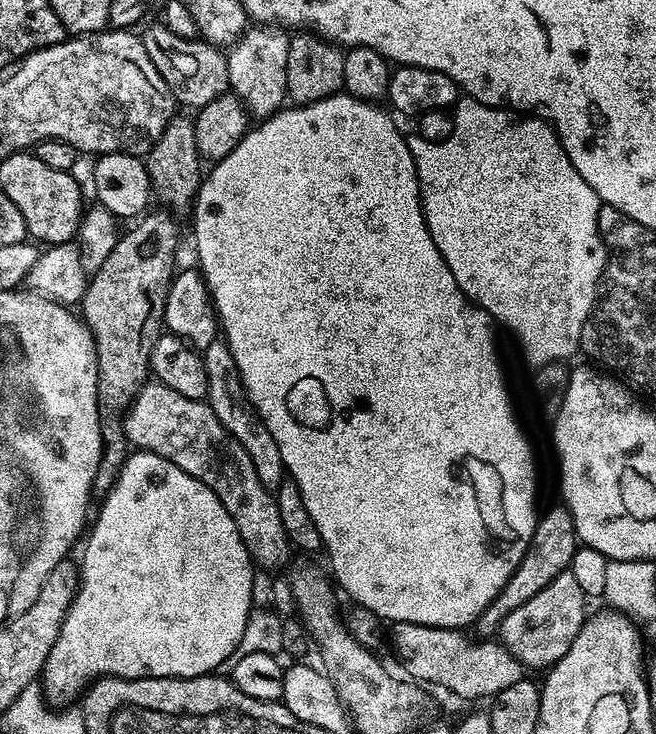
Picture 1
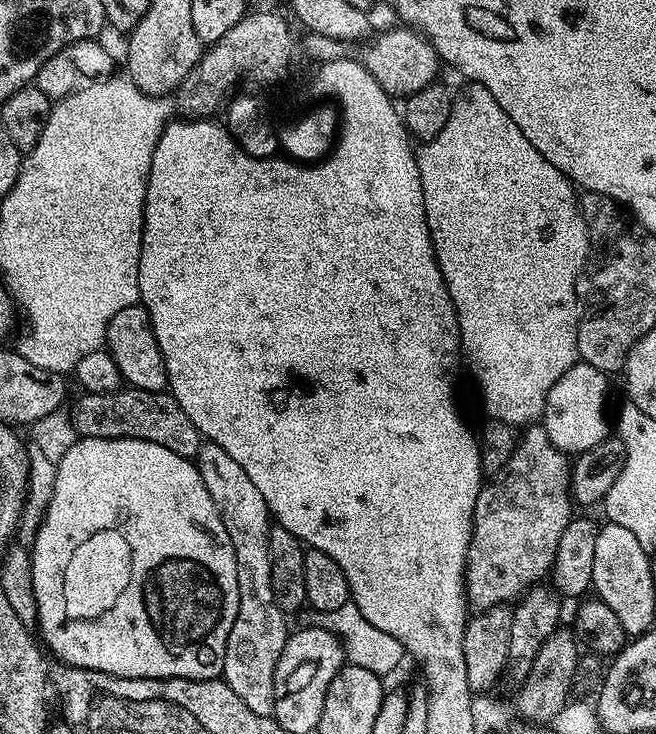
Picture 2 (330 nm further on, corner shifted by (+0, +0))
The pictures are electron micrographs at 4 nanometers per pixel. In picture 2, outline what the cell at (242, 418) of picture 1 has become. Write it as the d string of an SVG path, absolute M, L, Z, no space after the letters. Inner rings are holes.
M211 442L201 443L200 453L194 460L206 490L210 490L214 498L214 506L218 506L222 526L226 526L226 534L230 534L238 566L238 614L226 642L222 678L230 690L234 690L234 694L238 694L238 698L242 698L242 702L254 710L254 714L272 716L274 670L278 666L278 658L282 658L290 627L284 621L287 620L286 614L278 602L274 602L274 586L270 578L272 559L268 549L270 513L266 498L258 494L258 486L250 482L246 470L242 470L242 466L238 466L238 462L234 462L234 458L222 450L222 446Z

